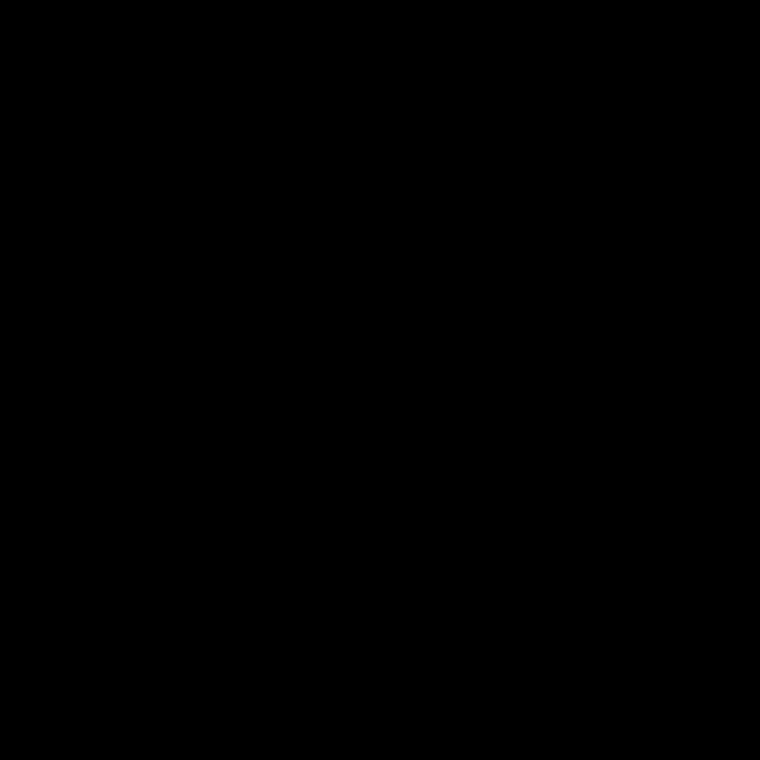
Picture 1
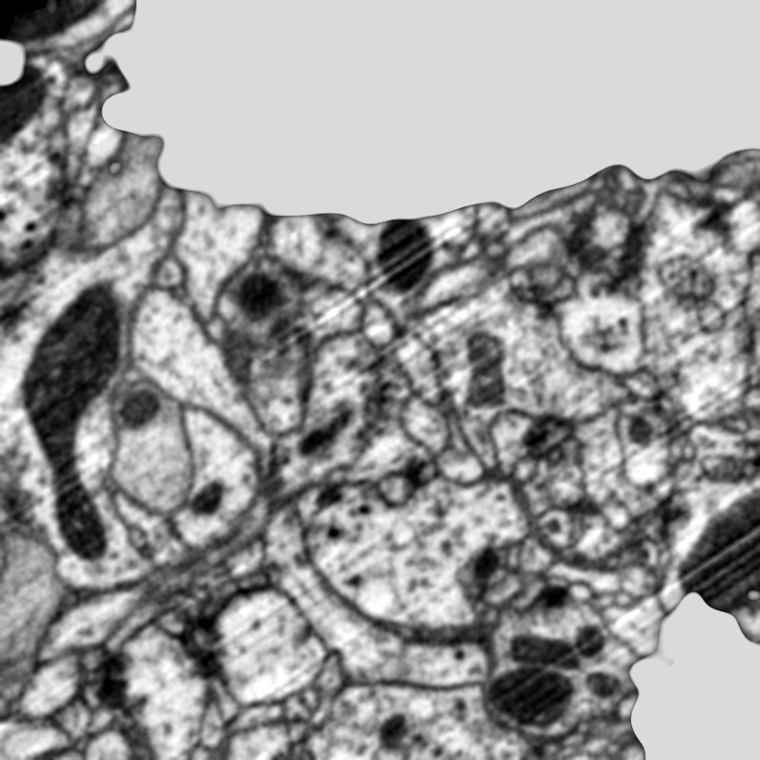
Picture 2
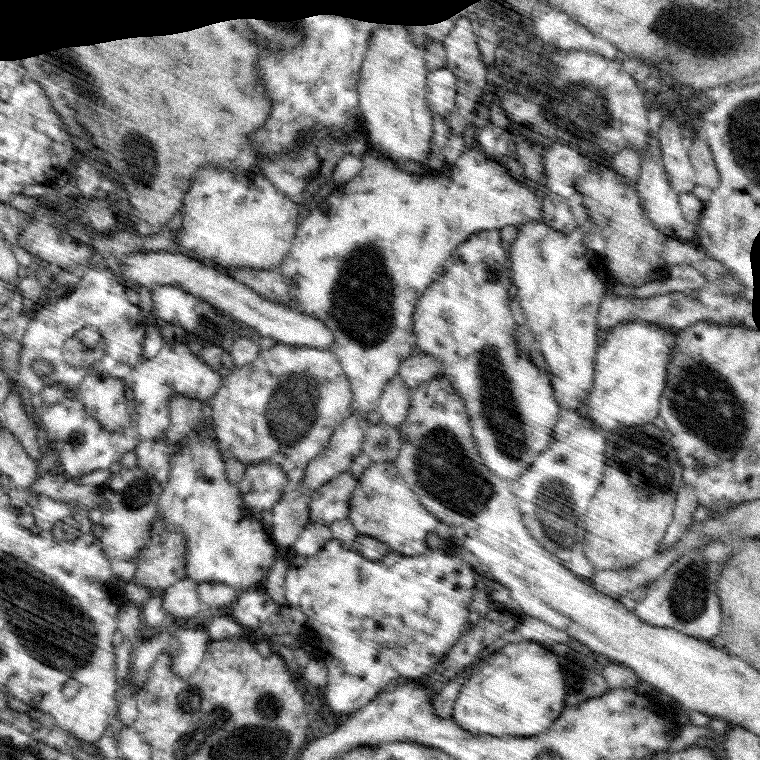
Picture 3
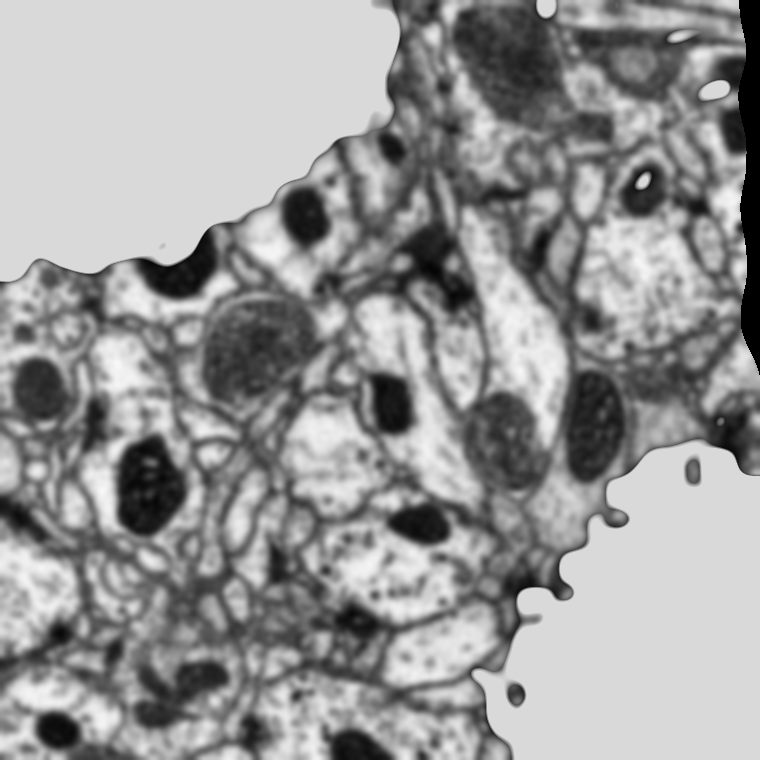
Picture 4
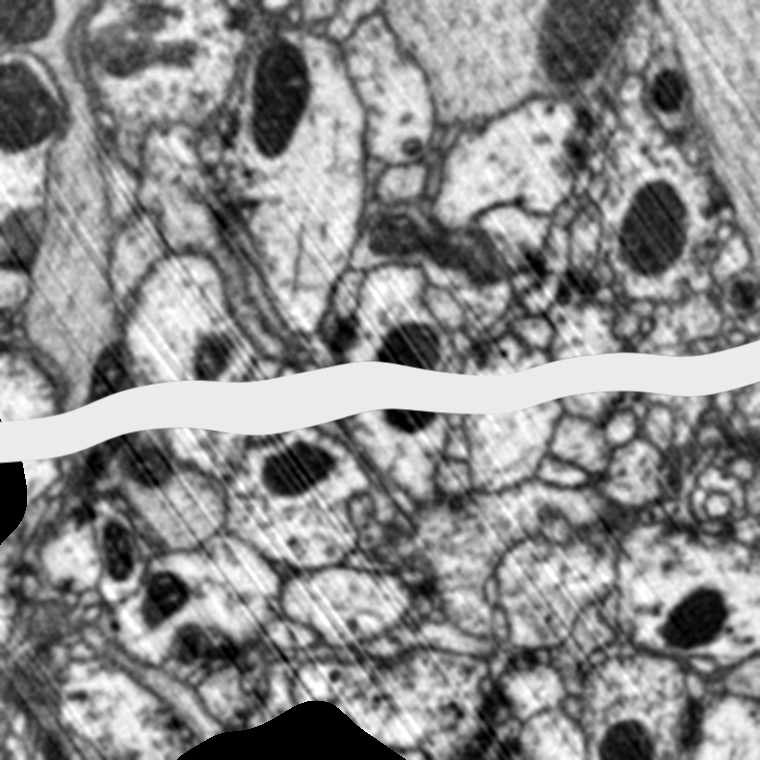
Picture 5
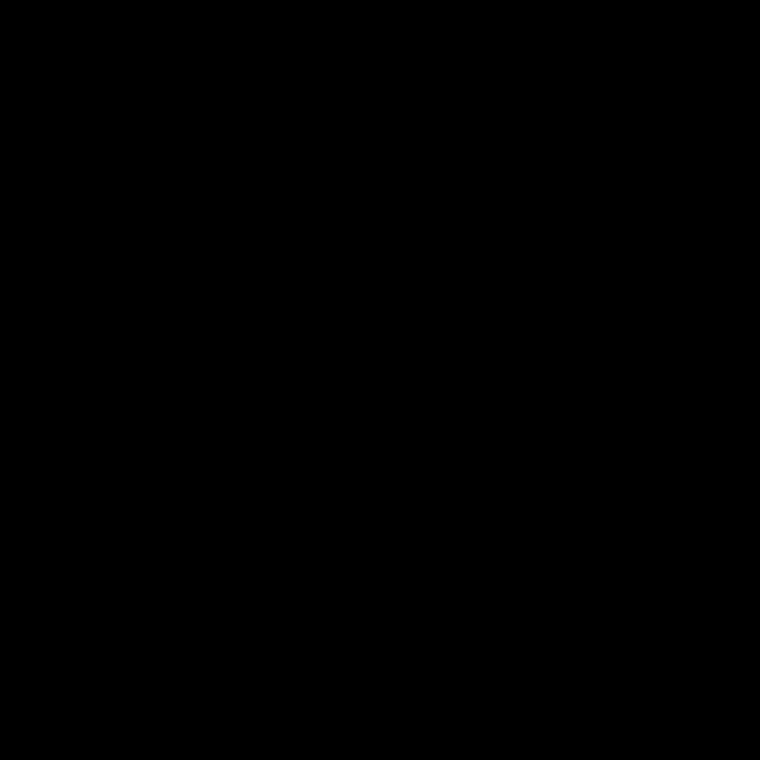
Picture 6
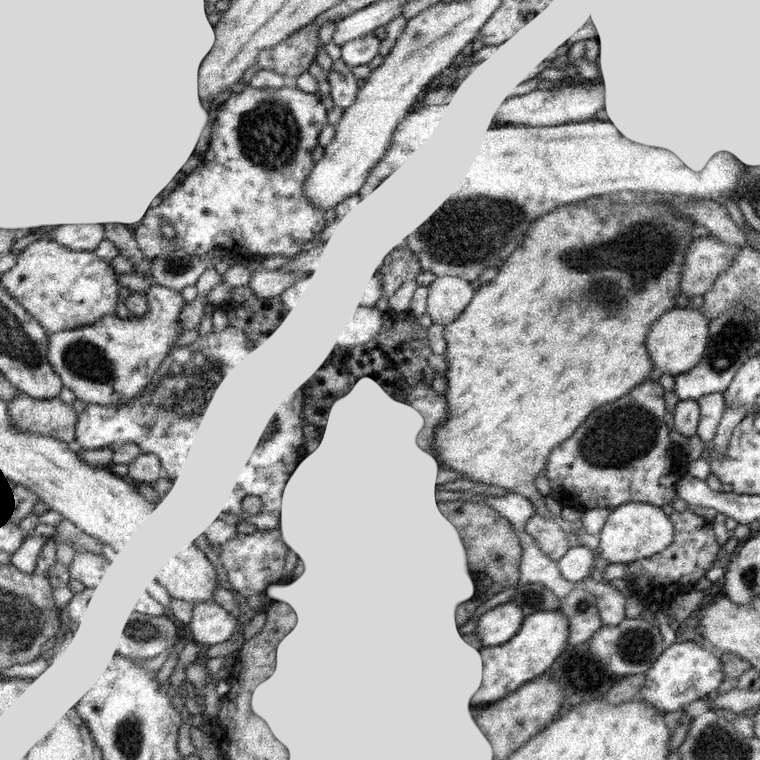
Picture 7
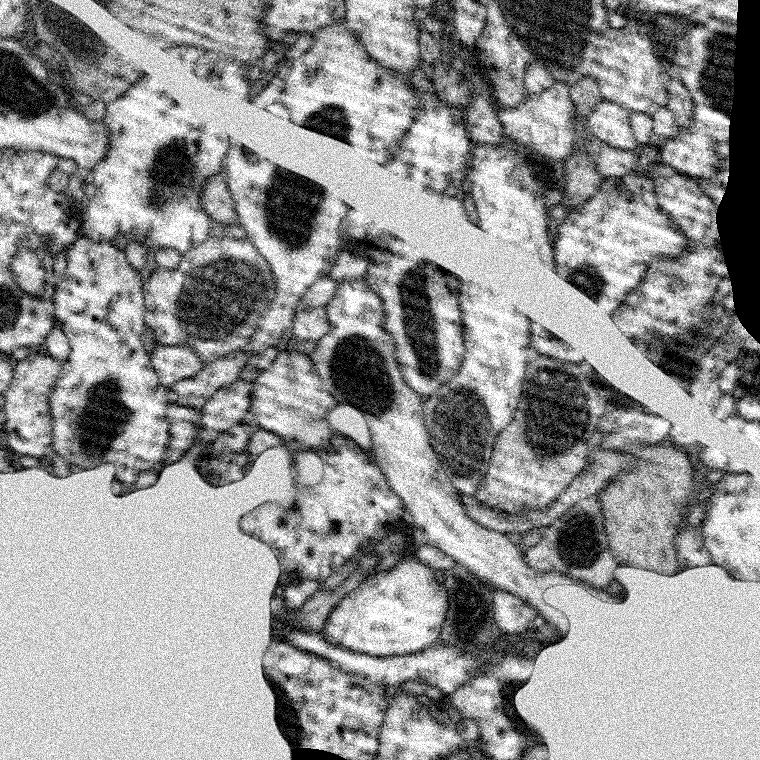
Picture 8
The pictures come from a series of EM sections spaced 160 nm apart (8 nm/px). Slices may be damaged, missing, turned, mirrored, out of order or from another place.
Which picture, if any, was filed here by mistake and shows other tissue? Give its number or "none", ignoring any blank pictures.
7

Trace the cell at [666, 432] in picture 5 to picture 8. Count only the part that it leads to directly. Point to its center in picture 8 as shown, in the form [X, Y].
[25, 402]

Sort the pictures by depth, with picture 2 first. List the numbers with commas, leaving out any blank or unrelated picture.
2, 3, 8, 4, 5

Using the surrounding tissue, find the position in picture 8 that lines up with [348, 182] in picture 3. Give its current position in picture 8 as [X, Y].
[316, 52]

